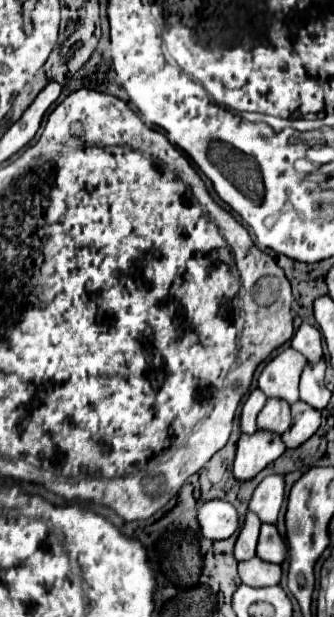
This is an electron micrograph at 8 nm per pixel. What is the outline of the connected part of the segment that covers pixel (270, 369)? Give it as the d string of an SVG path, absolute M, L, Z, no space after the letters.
M286 346L280 348L278 354L266 362L258 376L258 386L266 396L282 398L288 404L298 400L298 380L300 372L306 364L306 358L298 354L298 350Z

